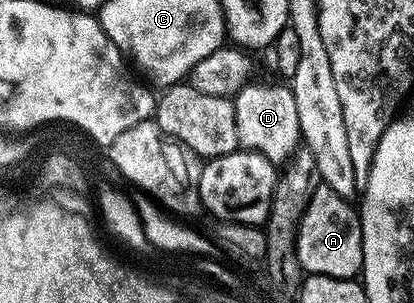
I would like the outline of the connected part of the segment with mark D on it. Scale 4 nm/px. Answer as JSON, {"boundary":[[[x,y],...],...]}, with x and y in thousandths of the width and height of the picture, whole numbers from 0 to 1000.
{"boundary":[[[606,271],[563,320],[570,363],[570,442],[577,479],[597,502],[638,508],[664,548],[681,548],[722,498],[729,446],[725,389],[715,389],[715,323],[698,287]]]}

